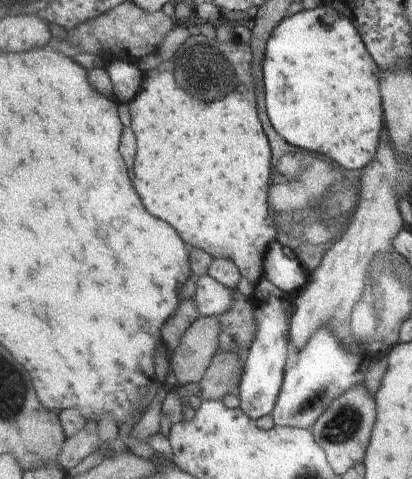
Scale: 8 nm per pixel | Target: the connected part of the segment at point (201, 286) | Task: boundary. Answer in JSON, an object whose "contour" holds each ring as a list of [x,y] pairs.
{"contour":[[[208,275],[199,277],[196,283],[194,304],[200,316],[217,316],[232,310],[235,303],[233,290]]]}

